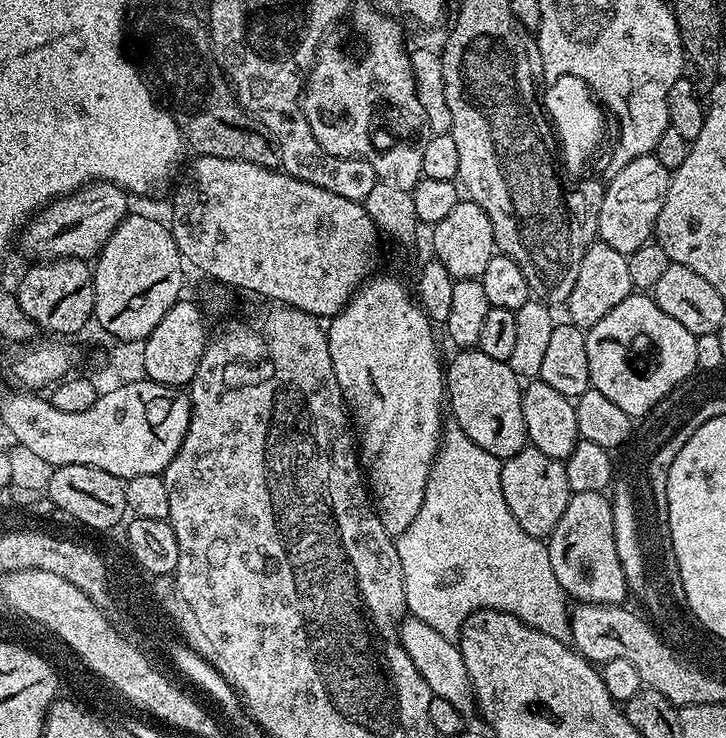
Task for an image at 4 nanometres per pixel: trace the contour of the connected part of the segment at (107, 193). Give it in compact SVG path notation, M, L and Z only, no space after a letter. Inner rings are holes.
M107 180L86 184L35 213L19 233L18 244L24 247L26 255L36 256L32 258L41 261L62 258L91 261L100 255L110 234L114 234L116 227L129 215L128 200L129 193Z

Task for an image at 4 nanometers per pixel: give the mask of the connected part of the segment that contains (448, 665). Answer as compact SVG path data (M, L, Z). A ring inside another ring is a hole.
M405 615L398 627L402 646L406 654L410 654L410 662L414 662L418 674L426 678L426 686L430 686L432 695L446 698L446 702L450 702L450 706L454 706L454 710L458 710L458 714L462 714L465 718L472 718L472 715L475 717L478 705L472 692L472 683L466 674L466 664L460 653L459 643L450 638L442 638L438 630L426 626L426 622L410 615Z

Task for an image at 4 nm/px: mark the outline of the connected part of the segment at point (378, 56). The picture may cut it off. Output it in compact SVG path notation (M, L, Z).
M362 11L354 17L351 26L345 26L344 29L341 29L341 32L337 33L337 37L329 37L320 57L313 62L312 68L308 71L307 81L302 88L302 111L306 114L306 118L310 122L310 130L314 130L314 138L318 138L322 150L326 150L331 156L354 156L357 160L370 162L370 166L374 166L374 174L379 183L398 186L398 190L411 192L424 174L422 154L426 151L426 142L430 133L426 110L422 110L422 102L416 97L416 83L412 77L412 67L408 61L410 52L407 47L404 49L404 32L400 29L399 24L401 21L393 19L396 18L393 18L388 12L379 18L375 13Z

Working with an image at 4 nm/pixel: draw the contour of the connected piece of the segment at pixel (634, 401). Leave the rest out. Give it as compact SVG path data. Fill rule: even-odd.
M648 294L627 296L602 322L598 322L586 332L586 362L590 366L591 387L598 389L610 402L614 402L633 418L644 418L668 392L678 387L685 379L697 371L696 336L670 318L657 306Z

